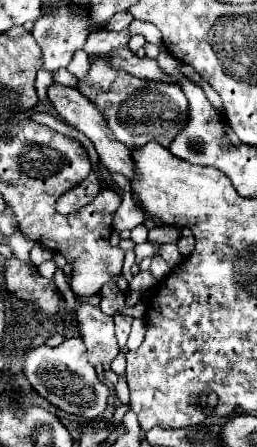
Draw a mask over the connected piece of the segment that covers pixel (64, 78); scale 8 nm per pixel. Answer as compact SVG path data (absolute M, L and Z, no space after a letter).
M63 68L63 70L57 70L57 72L53 74L53 78L55 78L55 82L59 82L59 84L63 84L63 86L69 86L69 88L77 88L77 84L79 84L79 80L77 80L71 72L67 72L65 68Z

